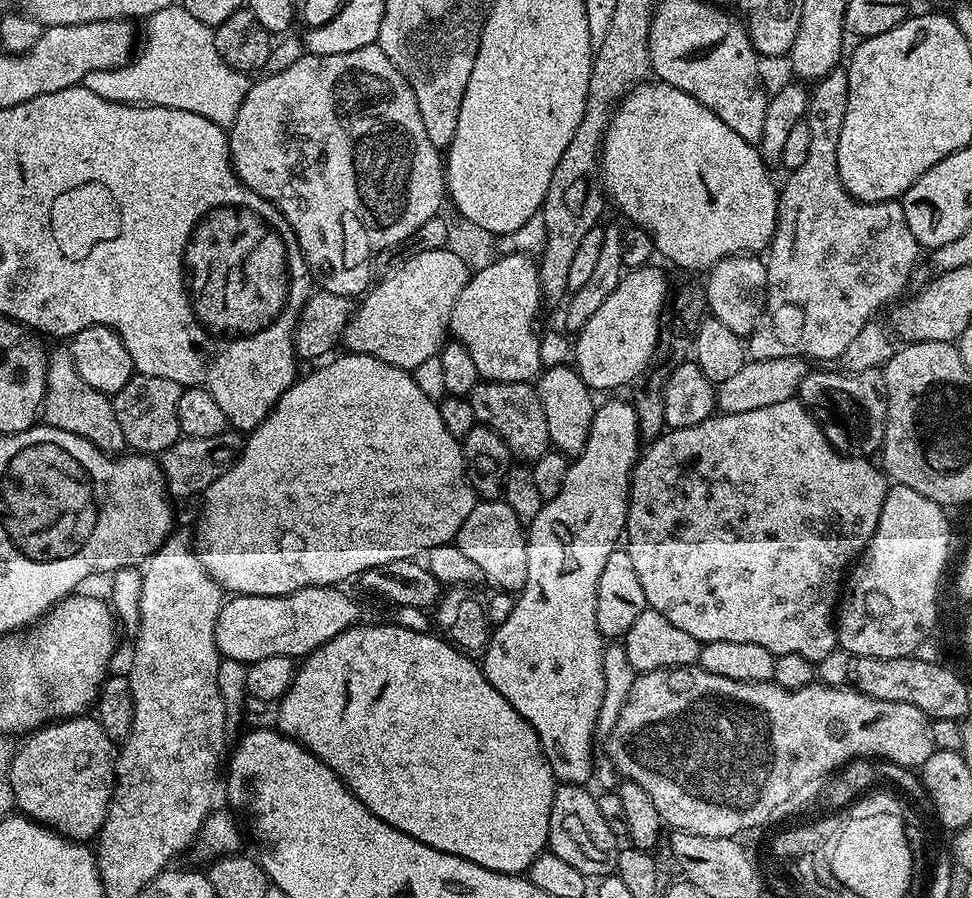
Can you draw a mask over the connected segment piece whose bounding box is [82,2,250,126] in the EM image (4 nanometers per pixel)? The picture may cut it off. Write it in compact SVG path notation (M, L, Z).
M173 2L170 6L166 6L166 10L158 10L153 16L147 17L145 24L148 25L145 26L144 32L142 28L142 43L139 45L138 51L133 55L132 59L127 64L123 64L117 68L94 70L90 74L86 74L86 78L82 81L82 87L90 90L90 94L98 94L98 98L106 98L110 102L118 102L119 104L153 104L154 106L173 108L174 110L190 110L190 114L202 114L202 118L210 118L210 122L221 126L230 126L234 122L234 118L246 98L250 87L250 80L245 73L234 70L229 66L222 58L222 54L218 54L215 31L209 25L198 22L198 18L194 18L194 14L190 14L190 10L186 10L183 3L180 2Z

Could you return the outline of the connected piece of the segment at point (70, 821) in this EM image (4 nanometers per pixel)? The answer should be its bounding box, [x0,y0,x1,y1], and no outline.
[8,715,116,842]

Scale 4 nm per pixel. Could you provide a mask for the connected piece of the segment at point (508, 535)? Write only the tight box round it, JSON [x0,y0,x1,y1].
[454,498,526,593]

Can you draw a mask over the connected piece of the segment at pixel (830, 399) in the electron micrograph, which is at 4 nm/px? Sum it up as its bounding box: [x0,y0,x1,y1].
[798,368,888,457]

